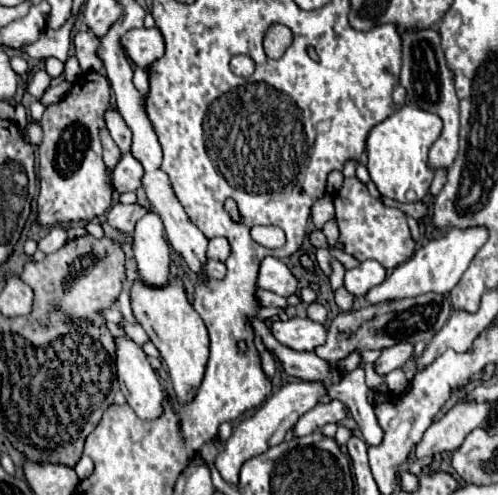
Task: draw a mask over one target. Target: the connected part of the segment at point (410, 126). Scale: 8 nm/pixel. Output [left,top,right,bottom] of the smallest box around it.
[367,104,443,203]

